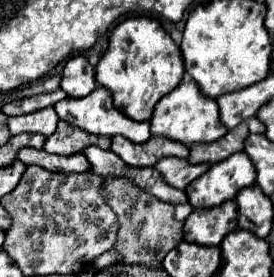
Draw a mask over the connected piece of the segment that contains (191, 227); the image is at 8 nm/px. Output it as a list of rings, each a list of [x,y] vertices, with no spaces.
[[[226,201],[212,209],[194,209],[184,221],[184,239],[198,245],[220,245],[224,235],[236,227],[236,201]]]

